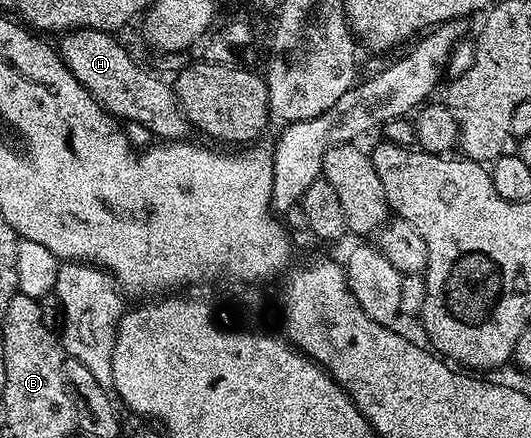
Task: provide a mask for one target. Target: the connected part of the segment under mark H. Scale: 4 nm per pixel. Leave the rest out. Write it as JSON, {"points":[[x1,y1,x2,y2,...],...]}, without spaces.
{"points":[[79,27,60,36,59,54,70,73,89,90,96,103,101,104,118,120,134,119,141,127,161,141,181,141,190,134,189,120,177,104,177,93,157,75,140,67,129,51,110,32]]}

